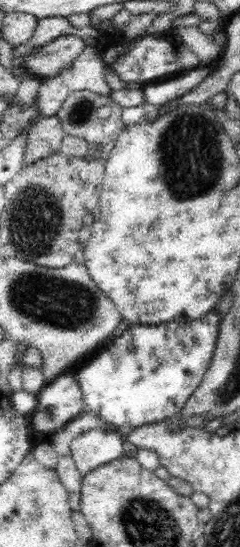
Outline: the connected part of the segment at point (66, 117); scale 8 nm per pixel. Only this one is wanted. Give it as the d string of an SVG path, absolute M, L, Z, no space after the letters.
M79 90L67 96L56 115L59 116L65 135L80 137L87 143L105 146L114 142L124 128L123 112L124 109L113 99L96 94L91 90Z

